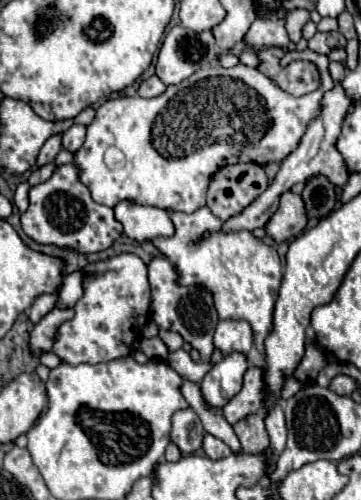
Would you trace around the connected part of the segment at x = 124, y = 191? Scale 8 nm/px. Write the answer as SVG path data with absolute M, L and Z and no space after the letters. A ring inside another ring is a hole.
M306 48L302 52L286 52L280 65L285 67L295 60L306 60L318 66L322 78L320 90L300 98L292 98L256 68L238 64L232 68L210 66L198 70L178 86L168 86L168 90L156 98L122 96L106 100L96 110L96 116L88 126L86 140L74 156L74 164L78 164L80 168L82 182L90 186L90 194L98 204L110 208L114 208L122 198L186 214L206 206L208 182L218 168L236 162L256 162L260 166L266 166L270 162L282 162L300 144L300 138L304 136L308 124L320 114L320 100L324 92L336 86L328 72L330 60L328 56L316 54L314 50Z

